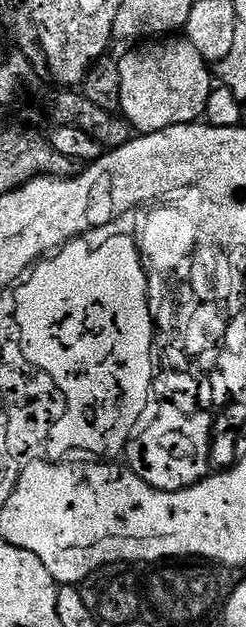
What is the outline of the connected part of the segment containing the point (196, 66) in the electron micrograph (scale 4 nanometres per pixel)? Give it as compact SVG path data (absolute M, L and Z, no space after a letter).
M165 37L154 43L157 44L142 59L134 61L133 67L125 65L121 68L119 111L129 120L134 132L143 135L150 135L175 125L198 122L205 114L209 94L213 92L215 86L215 75L210 64L206 63L199 49L195 49L195 45L191 45L188 39Z

